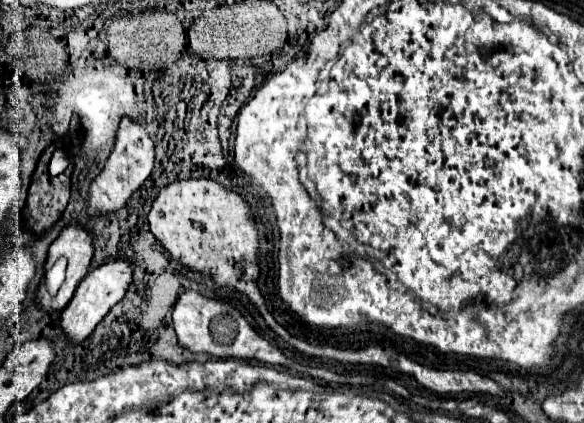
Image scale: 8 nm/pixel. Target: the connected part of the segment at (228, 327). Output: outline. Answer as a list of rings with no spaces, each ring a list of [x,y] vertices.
[[[186,290],[180,294],[176,306],[174,306],[174,330],[178,334],[178,342],[188,348],[190,352],[206,352],[212,354],[214,358],[256,358],[266,364],[274,366],[286,366],[292,374],[296,374],[296,364],[294,360],[286,358],[276,346],[268,344],[252,324],[238,312],[234,306],[228,302],[208,298],[196,290]]]

